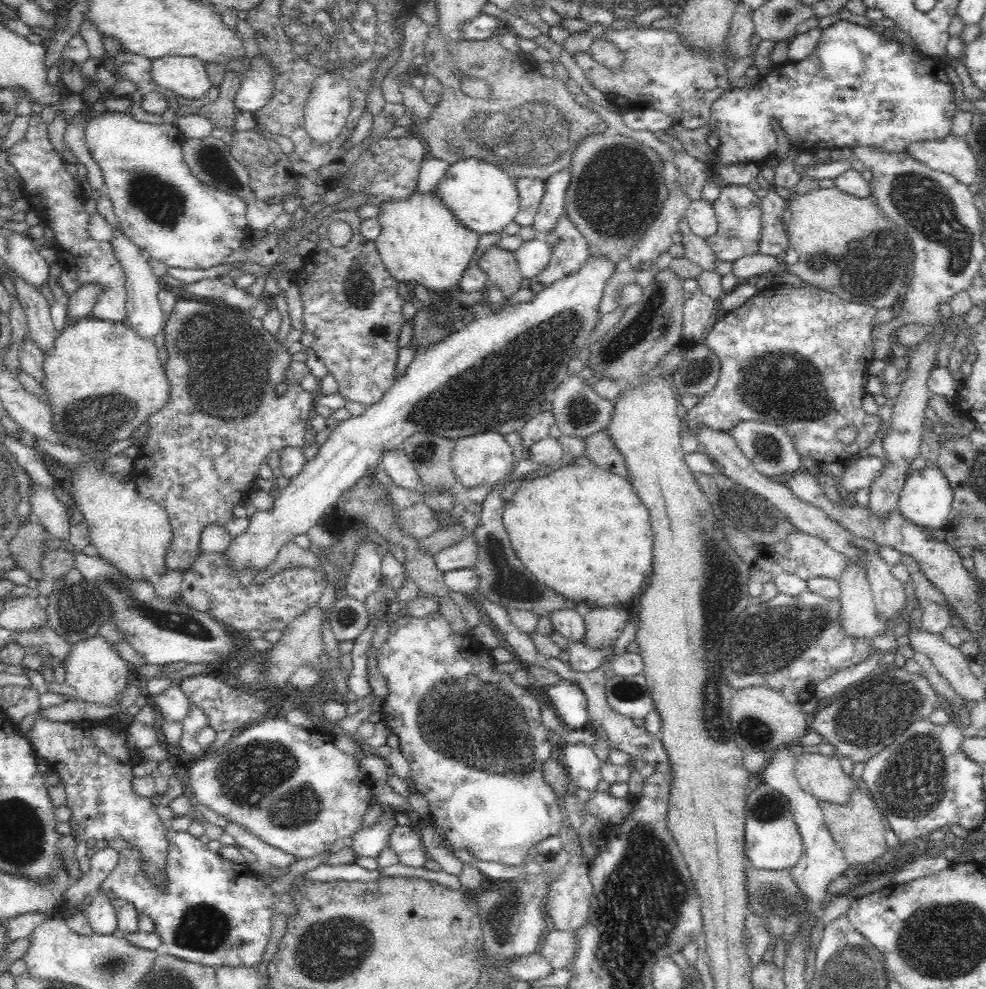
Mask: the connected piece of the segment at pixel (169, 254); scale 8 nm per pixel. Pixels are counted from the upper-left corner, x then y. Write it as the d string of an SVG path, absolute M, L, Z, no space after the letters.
M107 109L86 121L84 137L93 160L102 169L121 231L150 258L160 260L170 268L206 270L220 264L232 252L238 252L242 248L242 240L251 235L246 203L200 182L184 165L182 142L185 137L175 124L142 122L127 112Z

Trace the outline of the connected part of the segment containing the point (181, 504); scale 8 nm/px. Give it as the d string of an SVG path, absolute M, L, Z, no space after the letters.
M188 299L176 300L174 310L170 314L170 318L165 321L163 326L165 346L168 351L168 360L165 364L166 376L170 381L170 402L164 404L164 408L160 408L158 412L152 414L147 419L150 425L149 433L146 442L142 443L139 447L137 457L133 458L132 469L129 476L136 485L137 492L140 493L142 498L150 500L160 505L170 519L172 525L172 542L170 548L164 556L167 567L170 571L186 572L192 568L192 564L196 562L200 554L200 534L206 526L210 524L217 524L218 526L225 526L225 524L232 520L235 516L233 508L238 506L250 494L250 487L254 485L255 480L258 478L258 470L260 464L265 462L272 455L274 451L279 451L284 447L306 447L311 438L310 421L312 420L313 407L316 404L317 395L302 389L299 381L296 379L288 379L286 377L286 368L290 366L293 361L291 356L293 354L288 351L288 346L284 346L276 335L270 334L264 328L264 323L260 319L250 316L246 311L238 312L208 312L208 304L204 302Z

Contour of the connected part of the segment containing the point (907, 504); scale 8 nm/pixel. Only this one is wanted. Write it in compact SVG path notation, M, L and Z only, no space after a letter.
M928 465L916 470L905 480L898 509L900 514L923 530L943 529L947 523L947 516L953 501L952 487L944 473L934 465Z

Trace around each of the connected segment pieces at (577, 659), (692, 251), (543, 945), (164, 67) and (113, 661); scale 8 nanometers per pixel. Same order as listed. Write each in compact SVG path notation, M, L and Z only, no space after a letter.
M553 631L549 636L550 639L553 639L554 643L558 645L560 651L568 652L570 655L568 664L575 672L593 672L597 667L605 664L605 661L609 657L615 654L613 644L608 646L608 648L592 650L581 642L567 640L557 631Z
M685 217L678 222L678 232L682 235L681 244L685 250L685 257L697 264L702 271L714 271L716 255L708 246L706 239L692 232Z
M550 926L544 940L536 948L536 952L548 959L554 969L560 969L574 962L576 948L578 948L578 941L574 931L556 930Z
M163 56L151 62L150 76L159 88L198 100L213 86L205 62L194 56Z
M95 635L76 642L64 664L66 680L60 694L66 695L72 700L82 699L102 707L108 707L114 700L121 698L132 678L128 673L127 664L115 650L115 646L102 636Z

